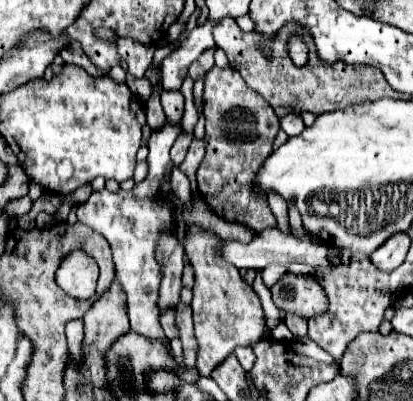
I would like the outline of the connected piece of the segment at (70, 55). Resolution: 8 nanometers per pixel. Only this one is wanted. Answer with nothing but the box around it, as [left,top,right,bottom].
[61,42,109,78]

